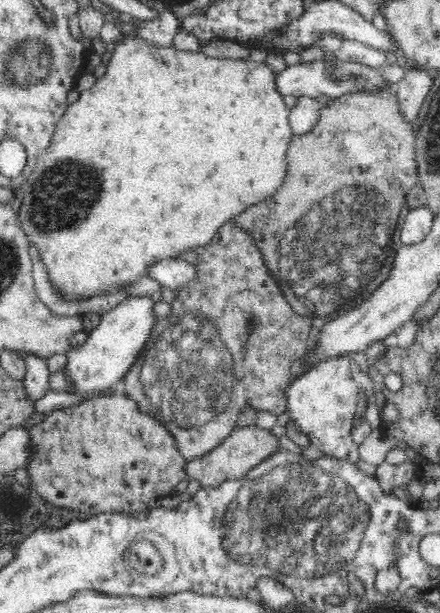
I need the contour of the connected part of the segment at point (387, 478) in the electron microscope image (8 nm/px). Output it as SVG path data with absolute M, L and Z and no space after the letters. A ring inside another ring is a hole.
M406 460L401 465L392 465L384 461L377 466L375 477L384 495L393 495L391 492L394 488L405 489L412 478L422 478L421 474L418 464L412 461Z

